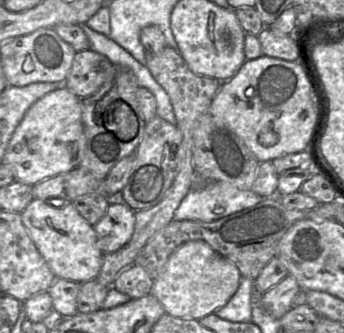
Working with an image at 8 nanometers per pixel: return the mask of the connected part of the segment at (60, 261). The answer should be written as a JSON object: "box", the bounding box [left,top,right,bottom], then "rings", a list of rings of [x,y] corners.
{"box":[21,199,104,284],"rings":[[[33,199],[21,218],[37,250],[58,279],[82,284],[98,278],[104,253],[99,248],[94,226],[79,214],[73,203],[58,205],[54,200]]]}

